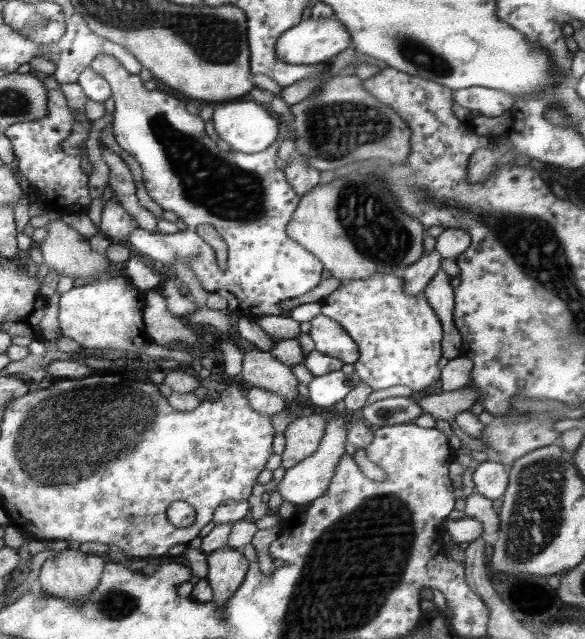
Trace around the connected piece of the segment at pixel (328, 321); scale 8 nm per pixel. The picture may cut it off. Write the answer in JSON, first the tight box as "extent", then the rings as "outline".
{"extent":[309,313,359,365],"outline":[[[320,313],[310,320],[310,324],[309,333],[318,352],[340,359],[345,365],[353,365],[359,359],[359,345],[339,321]]]}

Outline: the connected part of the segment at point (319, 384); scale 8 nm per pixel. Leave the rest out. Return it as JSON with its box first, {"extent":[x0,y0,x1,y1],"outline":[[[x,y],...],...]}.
{"extent":[308,370,352,409],"outline":[[[341,370],[315,376],[308,384],[309,402],[328,409],[329,406],[334,406],[336,402],[344,401],[352,391],[352,387],[352,379]]]}

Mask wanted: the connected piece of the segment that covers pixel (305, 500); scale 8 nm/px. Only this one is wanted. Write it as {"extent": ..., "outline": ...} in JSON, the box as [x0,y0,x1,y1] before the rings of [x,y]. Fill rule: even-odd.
{"extent":[277,414,349,505],"outline":[[[344,414],[334,415],[325,425],[324,436],[318,448],[304,460],[298,462],[296,466],[285,470],[285,475],[278,483],[277,488],[284,501],[295,505],[308,505],[313,500],[320,498],[328,490],[336,467],[346,453],[346,429],[349,423],[346,417]]]}

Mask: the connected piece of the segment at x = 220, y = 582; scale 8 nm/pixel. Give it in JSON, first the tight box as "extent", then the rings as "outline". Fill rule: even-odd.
{"extent":[207,545,250,608],"outline":[[[226,545],[207,556],[207,581],[214,591],[212,602],[222,608],[242,586],[250,561],[237,549]]]}

